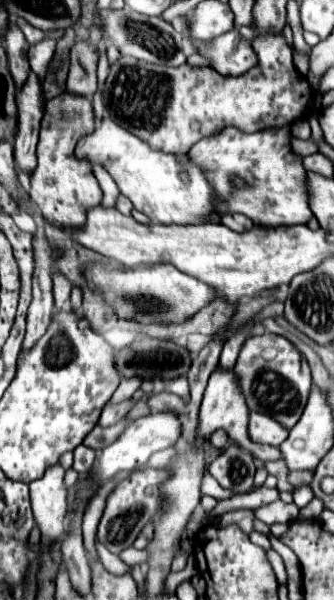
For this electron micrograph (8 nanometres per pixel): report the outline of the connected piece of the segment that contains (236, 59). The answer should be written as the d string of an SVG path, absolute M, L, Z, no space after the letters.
M188 21L184 23L184 41L186 45L206 57L210 61L210 67L222 75L242 75L244 71L252 69L258 63L258 57L252 49L252 41L242 39L240 33L234 29L226 35L220 35L208 43L196 43L190 37Z

